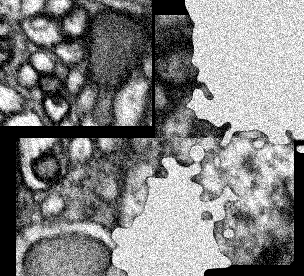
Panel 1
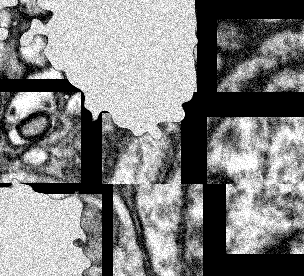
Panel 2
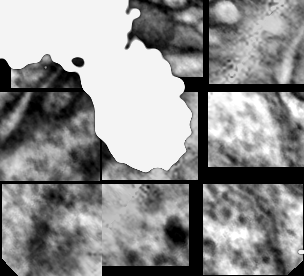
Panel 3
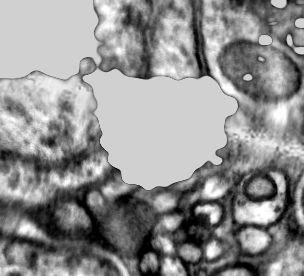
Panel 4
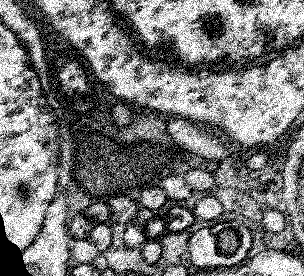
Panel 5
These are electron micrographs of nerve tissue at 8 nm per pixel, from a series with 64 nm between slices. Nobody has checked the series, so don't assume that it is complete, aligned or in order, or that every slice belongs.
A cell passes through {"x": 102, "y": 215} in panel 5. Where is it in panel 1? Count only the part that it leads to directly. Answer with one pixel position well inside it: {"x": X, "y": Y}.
{"x": 73, "y": 23}

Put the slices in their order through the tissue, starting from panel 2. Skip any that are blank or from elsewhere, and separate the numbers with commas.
2, 4, 1, 3, 5

